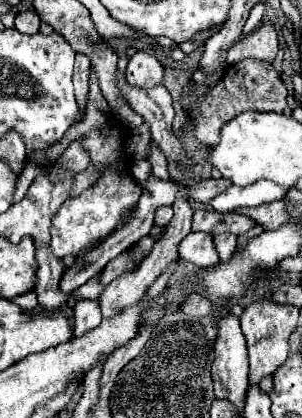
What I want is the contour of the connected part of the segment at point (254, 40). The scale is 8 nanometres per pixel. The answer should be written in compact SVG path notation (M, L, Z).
M263 23L257 31L247 35L243 41L237 41L229 53L227 63L237 63L241 59L253 57L271 63L278 52L278 35L273 23Z

